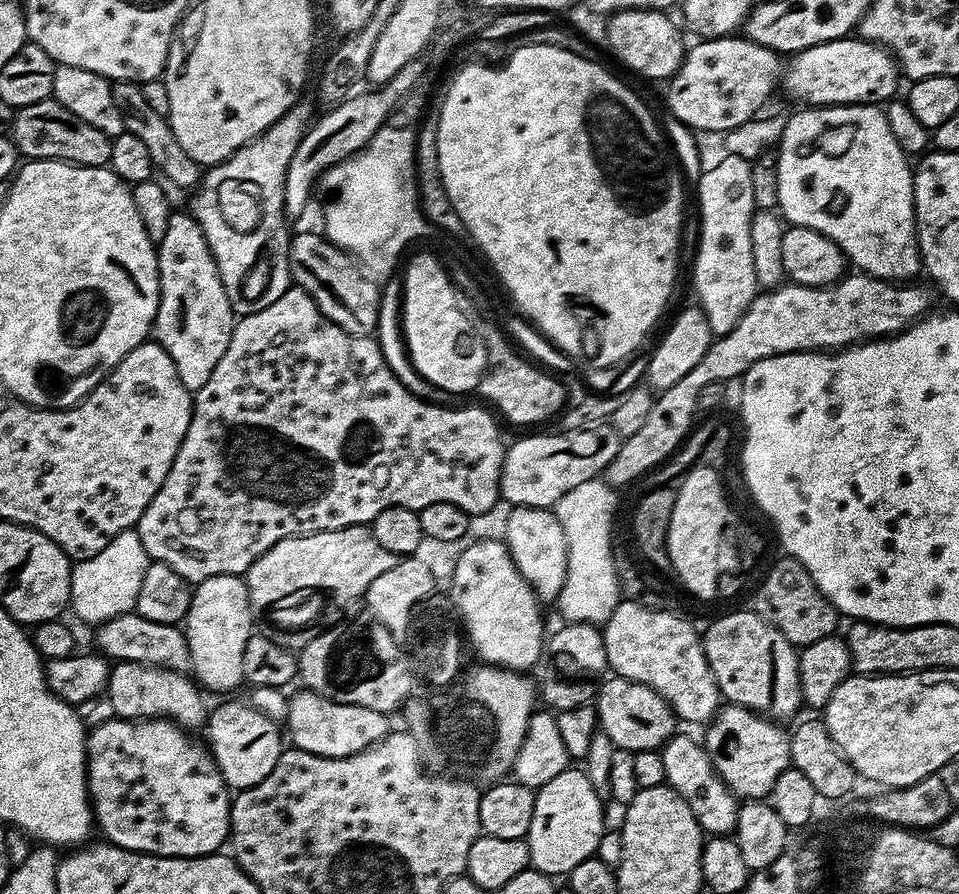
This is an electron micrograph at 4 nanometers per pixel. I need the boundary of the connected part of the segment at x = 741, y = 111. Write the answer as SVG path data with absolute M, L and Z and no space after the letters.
M740 34L713 36L699 42L685 51L679 70L667 81L668 112L697 133L723 134L753 119L768 95L775 88L777 91L782 80L782 56Z

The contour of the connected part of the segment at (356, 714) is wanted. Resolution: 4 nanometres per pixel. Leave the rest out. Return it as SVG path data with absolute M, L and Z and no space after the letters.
M299 690L300 692L291 693L288 702L288 714L286 717L286 725L288 724L288 732L286 728L286 736L290 741L291 747L301 748L303 752L309 752L315 756L325 756L326 758L346 758L353 756L359 752L365 752L371 748L373 744L377 744L379 740L385 739L389 735L388 728L389 717L378 710L370 710L366 706L350 706L342 702L334 702L330 698L321 696L319 692L310 692L307 690Z

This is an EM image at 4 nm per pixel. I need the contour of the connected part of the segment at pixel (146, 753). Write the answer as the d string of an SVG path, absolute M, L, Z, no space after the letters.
M107 718L96 729L87 733L88 737L88 799L92 801L92 814L97 829L104 831L103 839L109 844L116 844L131 852L145 852L151 856L211 856L219 853L225 847L230 836L232 823L232 800L230 789L224 783L218 770L216 760L211 751L203 743L195 740L195 735L189 734L172 720L122 720Z

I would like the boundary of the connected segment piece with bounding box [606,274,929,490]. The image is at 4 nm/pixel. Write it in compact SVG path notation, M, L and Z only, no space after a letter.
M845 274L836 283L828 284L825 288L785 282L771 290L761 291L755 302L746 310L746 314L742 314L738 326L734 326L734 330L730 330L725 336L715 337L706 354L702 354L702 362L698 362L698 366L694 366L690 374L684 375L679 382L674 382L674 386L670 386L653 399L650 415L646 417L644 425L635 434L623 437L618 454L608 463L606 469L608 483L617 490L623 489L623 484L634 483L643 472L658 467L675 450L687 438L688 431L692 428L692 419L700 408L700 395L705 386L729 382L728 380L734 379L735 376L736 379L743 377L748 368L762 358L791 352L839 350L865 340L894 336L916 323L929 311L928 292L920 282L893 282L863 274L852 275L856 276Z

